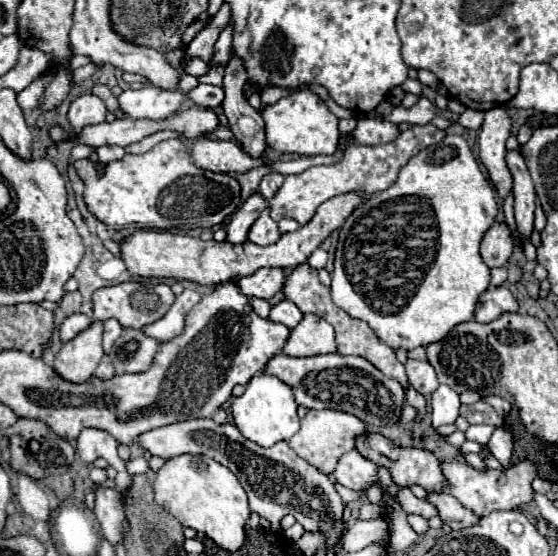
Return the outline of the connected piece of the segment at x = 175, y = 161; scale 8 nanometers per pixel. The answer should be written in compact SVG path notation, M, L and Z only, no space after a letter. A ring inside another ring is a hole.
M166 139L160 141L156 147L152 147L144 155L124 155L120 161L112 161L106 165L104 175L98 179L96 175L96 163L90 159L74 161L74 167L78 175L82 177L86 189L84 189L84 201L104 225L112 229L124 229L128 225L140 225L144 229L192 229L192 227L214 227L222 223L228 215L232 215L240 207L240 183L236 177L228 173L212 173L198 169L186 147L180 139Z

